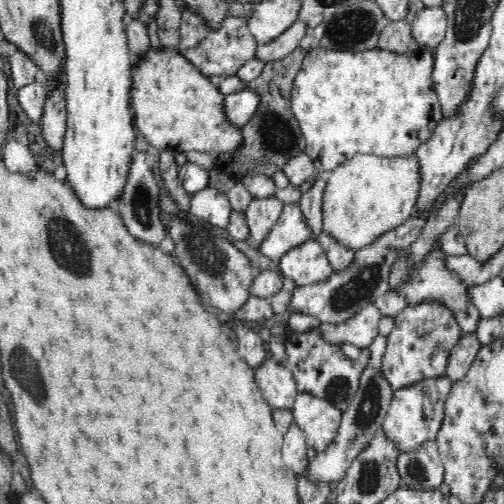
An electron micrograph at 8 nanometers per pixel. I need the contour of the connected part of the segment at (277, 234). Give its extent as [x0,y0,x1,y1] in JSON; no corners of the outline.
[258,203,312,264]

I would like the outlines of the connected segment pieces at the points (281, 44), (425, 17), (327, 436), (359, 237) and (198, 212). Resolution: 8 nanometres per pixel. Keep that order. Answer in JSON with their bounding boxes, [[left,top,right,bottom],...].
[[254,20,311,64],[411,6,447,49],[293,393,342,452],[322,152,422,251],[190,187,232,234]]

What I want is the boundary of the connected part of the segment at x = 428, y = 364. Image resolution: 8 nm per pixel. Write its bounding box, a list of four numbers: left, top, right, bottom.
[382,302,462,392]

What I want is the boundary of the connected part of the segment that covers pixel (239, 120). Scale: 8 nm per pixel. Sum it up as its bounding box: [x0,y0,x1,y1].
[224,88,260,128]

